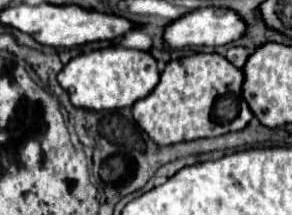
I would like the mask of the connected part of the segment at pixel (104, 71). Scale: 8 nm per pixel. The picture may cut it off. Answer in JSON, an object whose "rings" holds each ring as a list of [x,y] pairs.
{"rings":[[[103,47],[73,57],[57,75],[59,85],[69,93],[75,107],[103,111],[117,107],[131,107],[135,101],[147,97],[159,83],[159,67],[151,53],[127,47]]]}

